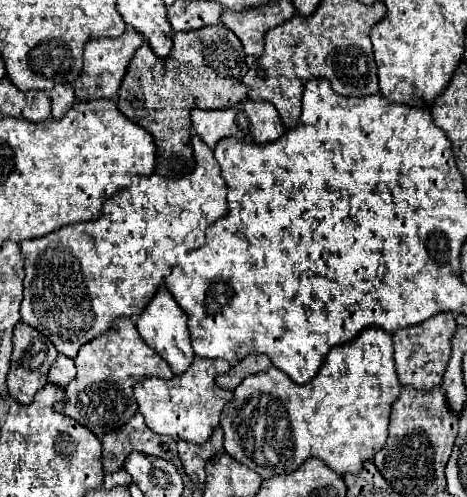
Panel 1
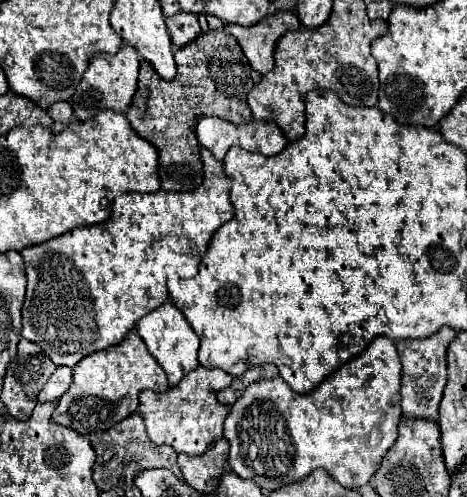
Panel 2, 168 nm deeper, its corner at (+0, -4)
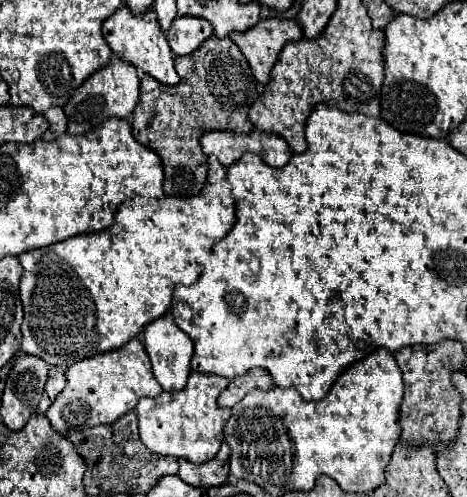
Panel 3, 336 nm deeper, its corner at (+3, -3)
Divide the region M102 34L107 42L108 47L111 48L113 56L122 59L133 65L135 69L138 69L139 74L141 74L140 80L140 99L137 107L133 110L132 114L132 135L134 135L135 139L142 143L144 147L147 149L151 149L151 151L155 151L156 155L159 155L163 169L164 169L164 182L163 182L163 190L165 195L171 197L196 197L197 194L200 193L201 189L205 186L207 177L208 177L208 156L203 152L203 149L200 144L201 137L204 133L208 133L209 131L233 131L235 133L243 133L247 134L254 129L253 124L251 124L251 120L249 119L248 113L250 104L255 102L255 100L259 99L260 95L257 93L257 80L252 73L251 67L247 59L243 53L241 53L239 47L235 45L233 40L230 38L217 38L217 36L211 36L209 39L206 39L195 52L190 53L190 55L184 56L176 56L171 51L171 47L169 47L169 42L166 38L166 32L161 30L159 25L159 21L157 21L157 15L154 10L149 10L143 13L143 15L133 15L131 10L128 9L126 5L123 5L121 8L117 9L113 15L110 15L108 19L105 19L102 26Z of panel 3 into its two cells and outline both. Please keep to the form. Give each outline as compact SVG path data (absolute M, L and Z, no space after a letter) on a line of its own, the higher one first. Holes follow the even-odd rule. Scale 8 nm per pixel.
M123 5L108 19L105 19L102 34L108 47L111 48L113 56L133 65L135 69L138 69L139 74L150 75L164 86L174 86L181 81L181 77L174 67L176 55L169 47L166 32L161 30L154 10L136 16L131 13L126 5Z
M211 36L190 55L176 56L174 67L181 77L179 84L164 86L150 75L141 75L140 99L132 114L132 135L147 149L159 155L163 169L163 190L171 197L196 197L208 177L208 156L200 144L201 137L209 131L233 131L247 134L254 129L248 113L250 104L259 99L257 80L239 47L230 38Z

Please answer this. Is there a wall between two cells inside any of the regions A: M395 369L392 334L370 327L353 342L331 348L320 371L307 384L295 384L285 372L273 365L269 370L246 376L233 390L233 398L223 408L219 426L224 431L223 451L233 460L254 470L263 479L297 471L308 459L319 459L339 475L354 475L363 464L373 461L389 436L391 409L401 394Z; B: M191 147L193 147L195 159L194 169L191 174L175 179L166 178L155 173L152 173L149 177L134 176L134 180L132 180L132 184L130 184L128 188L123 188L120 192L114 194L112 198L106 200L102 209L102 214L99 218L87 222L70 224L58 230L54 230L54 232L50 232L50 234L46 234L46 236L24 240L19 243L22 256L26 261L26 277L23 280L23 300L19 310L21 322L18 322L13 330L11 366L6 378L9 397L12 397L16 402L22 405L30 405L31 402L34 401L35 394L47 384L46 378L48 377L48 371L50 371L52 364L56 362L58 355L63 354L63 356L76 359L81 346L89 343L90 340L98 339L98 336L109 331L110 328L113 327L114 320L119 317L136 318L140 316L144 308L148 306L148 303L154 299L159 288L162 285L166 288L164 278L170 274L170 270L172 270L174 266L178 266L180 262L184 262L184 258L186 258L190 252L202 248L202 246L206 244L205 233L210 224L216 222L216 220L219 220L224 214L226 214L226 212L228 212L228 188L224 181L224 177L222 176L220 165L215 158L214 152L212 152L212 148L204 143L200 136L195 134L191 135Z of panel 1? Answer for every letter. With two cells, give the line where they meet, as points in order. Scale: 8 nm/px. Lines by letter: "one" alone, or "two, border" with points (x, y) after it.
A: one
B: two, border (21, 321), (23, 320), (31, 327), (37, 329), (53, 345), (58, 354)

